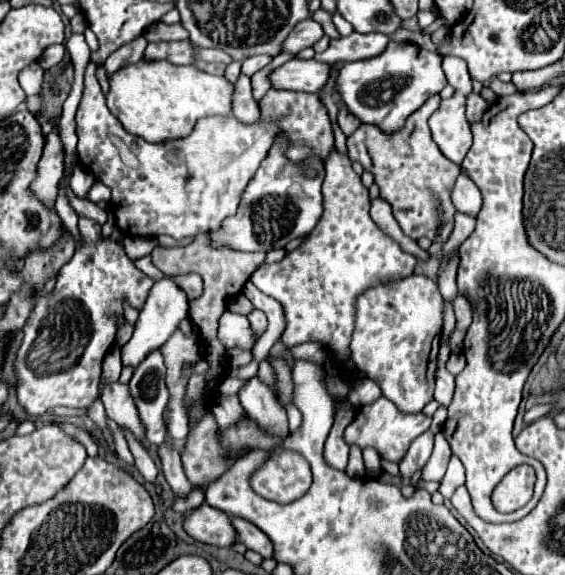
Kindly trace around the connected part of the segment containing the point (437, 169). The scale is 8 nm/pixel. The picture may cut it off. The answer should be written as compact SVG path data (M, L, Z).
M440 96L426 100L422 108L406 118L404 128L398 132L382 132L374 124L360 124L358 130L348 136L348 152L354 152L354 160L360 160L364 170L374 174L380 186L380 196L392 206L392 214L402 232L414 240L428 236L432 242L446 242L454 226L454 206L450 202L452 186L460 174L460 166L450 162L430 136L428 118L438 108Z

